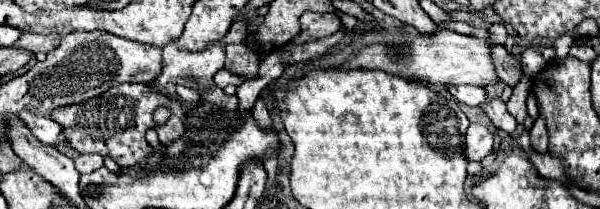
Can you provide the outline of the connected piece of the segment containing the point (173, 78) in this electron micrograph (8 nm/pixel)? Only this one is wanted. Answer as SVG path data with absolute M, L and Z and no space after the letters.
M173 41L173 43L167 43L165 47L163 47L163 73L155 79L155 81L151 81L149 85L151 87L155 87L155 89L163 89L163 87L167 87L167 85L177 85L177 83L181 83L181 85L187 85L187 87L193 87L193 89L197 89L197 91L201 91L201 95L203 95L203 99L205 101L211 101L211 103L219 103L219 105L225 105L225 101L235 101L235 97L229 97L229 95L225 95L223 93L223 89L217 89L215 85L213 85L213 75L219 71L219 69L223 69L223 61L225 61L225 53L223 53L223 49L219 47L219 45L215 45L213 49L205 49L205 51L185 51L185 49L179 49L177 47L177 43Z

